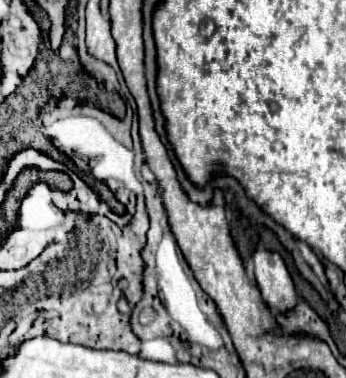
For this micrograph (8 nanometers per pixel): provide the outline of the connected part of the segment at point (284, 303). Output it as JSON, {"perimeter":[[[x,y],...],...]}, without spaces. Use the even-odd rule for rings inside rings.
{"perimeter":[[[257,249],[253,253],[253,273],[263,299],[275,311],[291,309],[297,303],[291,275],[279,253]]]}

